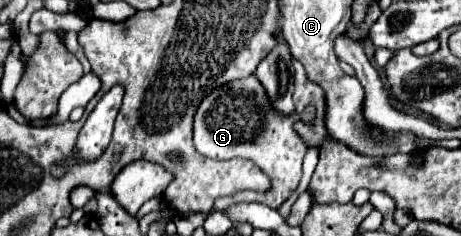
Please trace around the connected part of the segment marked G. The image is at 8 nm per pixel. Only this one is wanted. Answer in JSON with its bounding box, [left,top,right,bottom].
[193,76,307,210]

